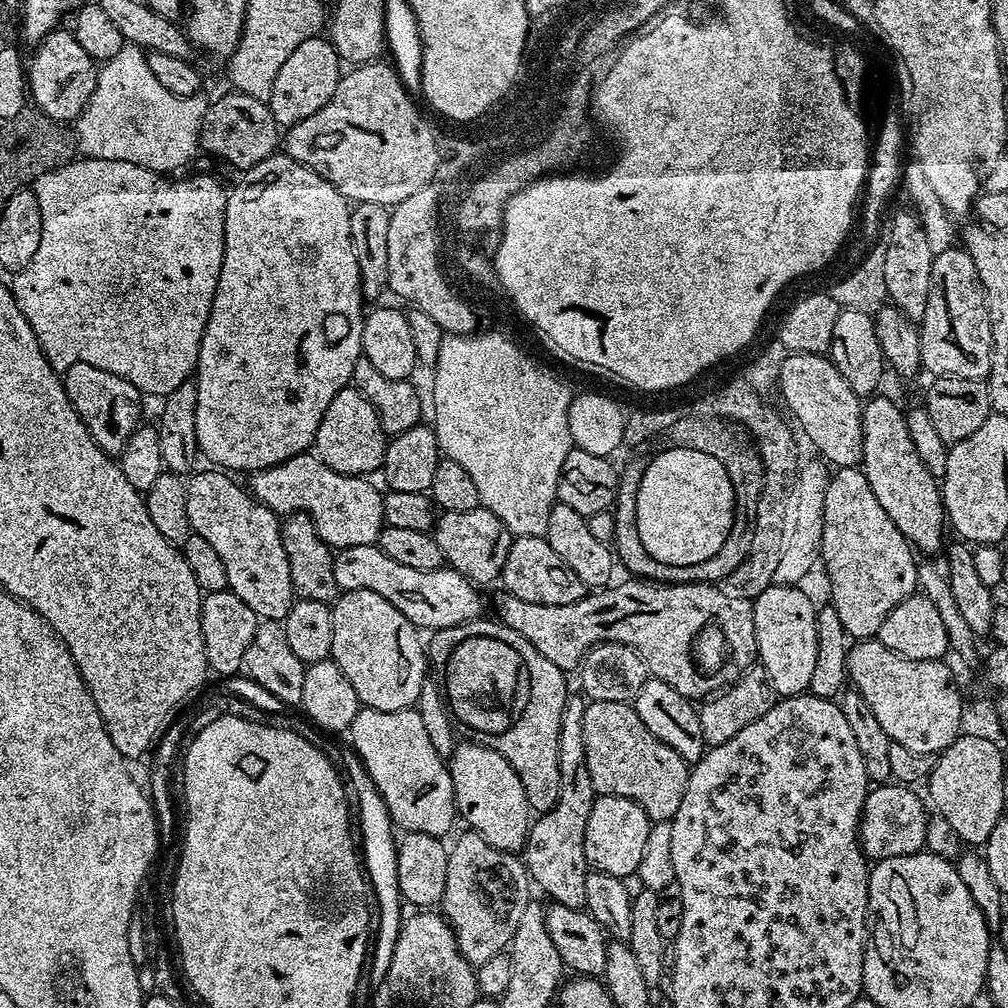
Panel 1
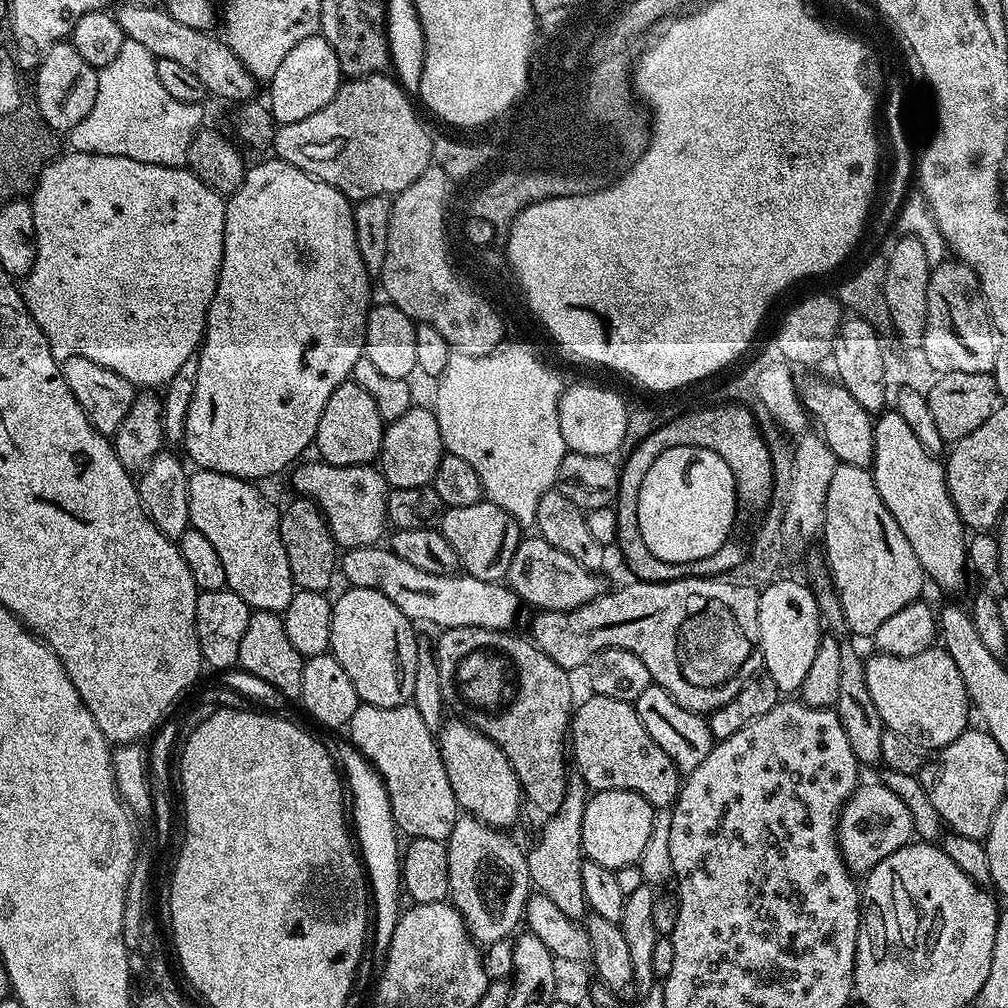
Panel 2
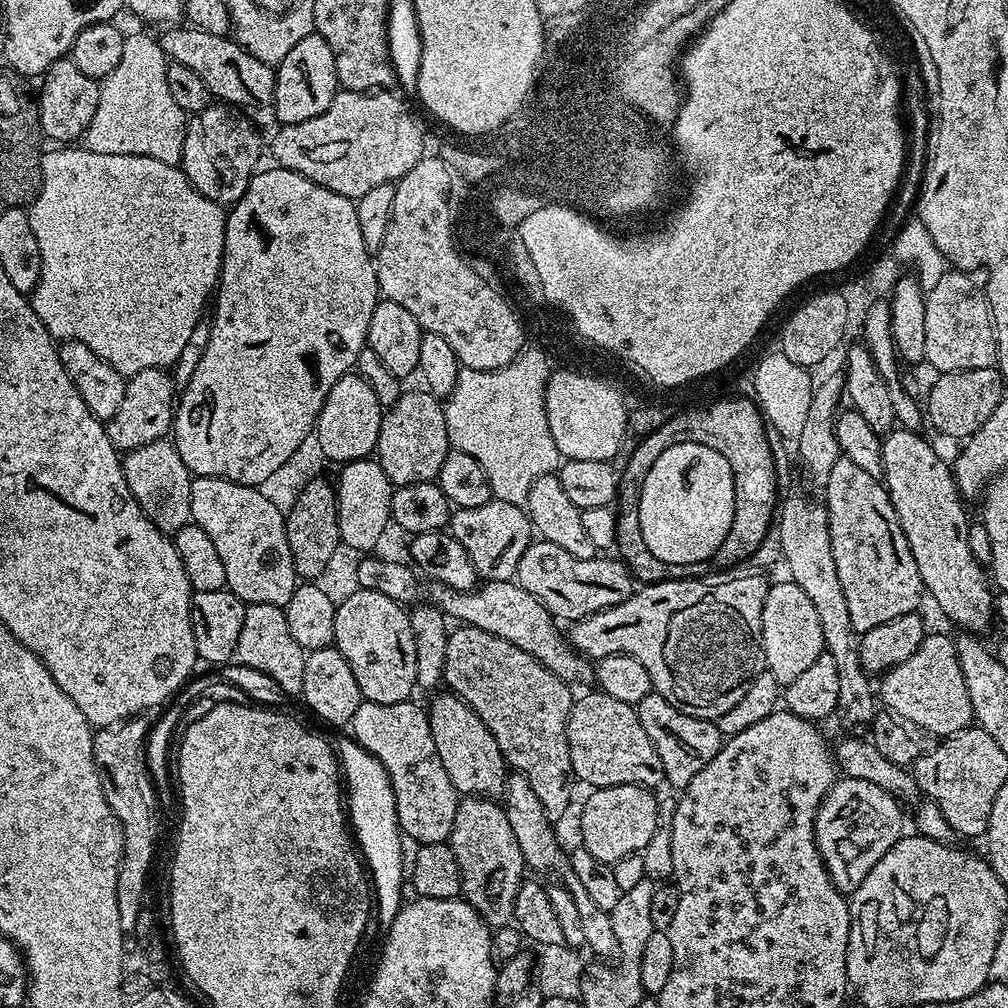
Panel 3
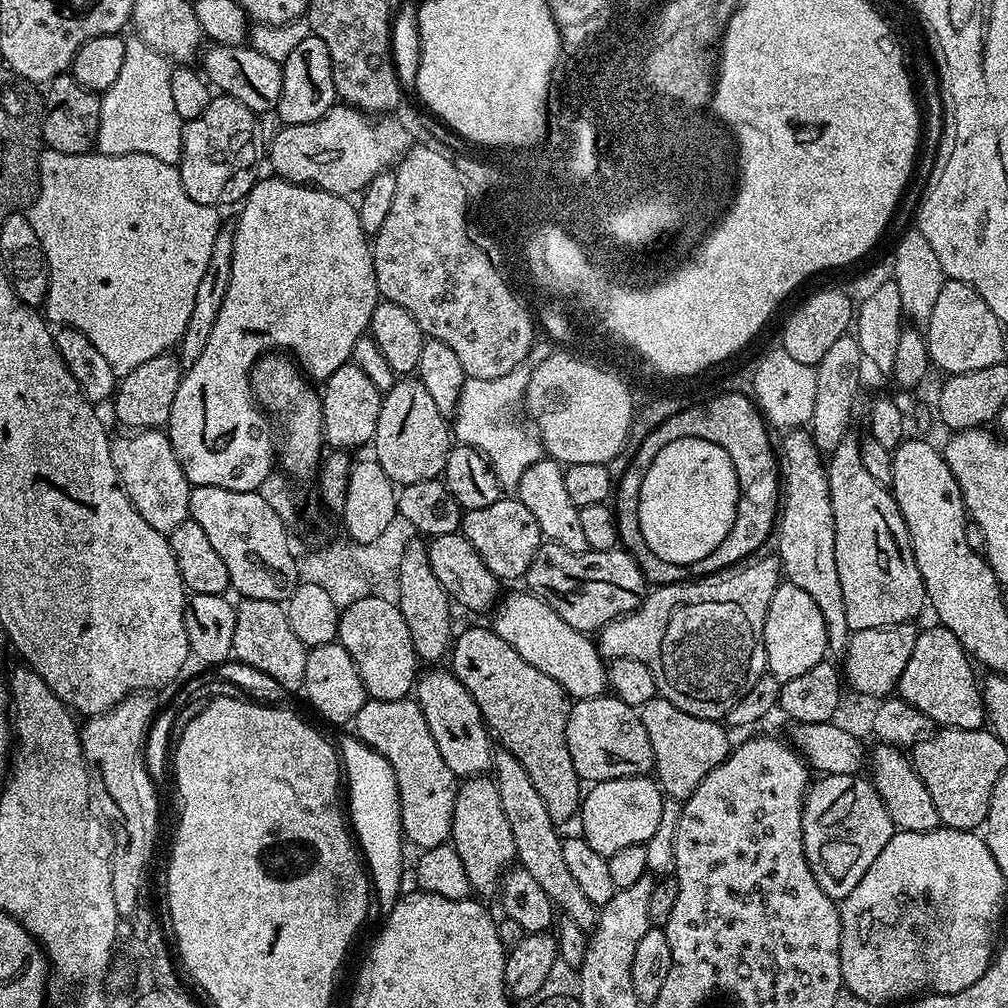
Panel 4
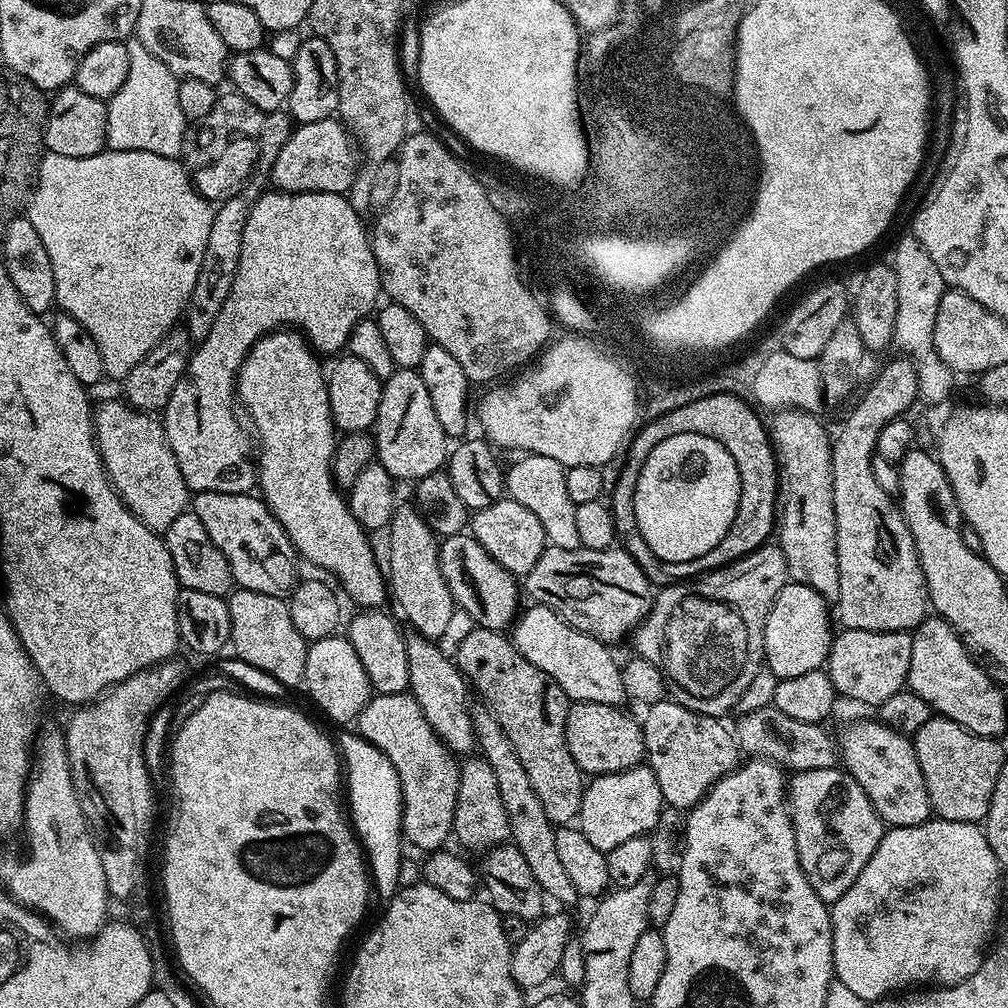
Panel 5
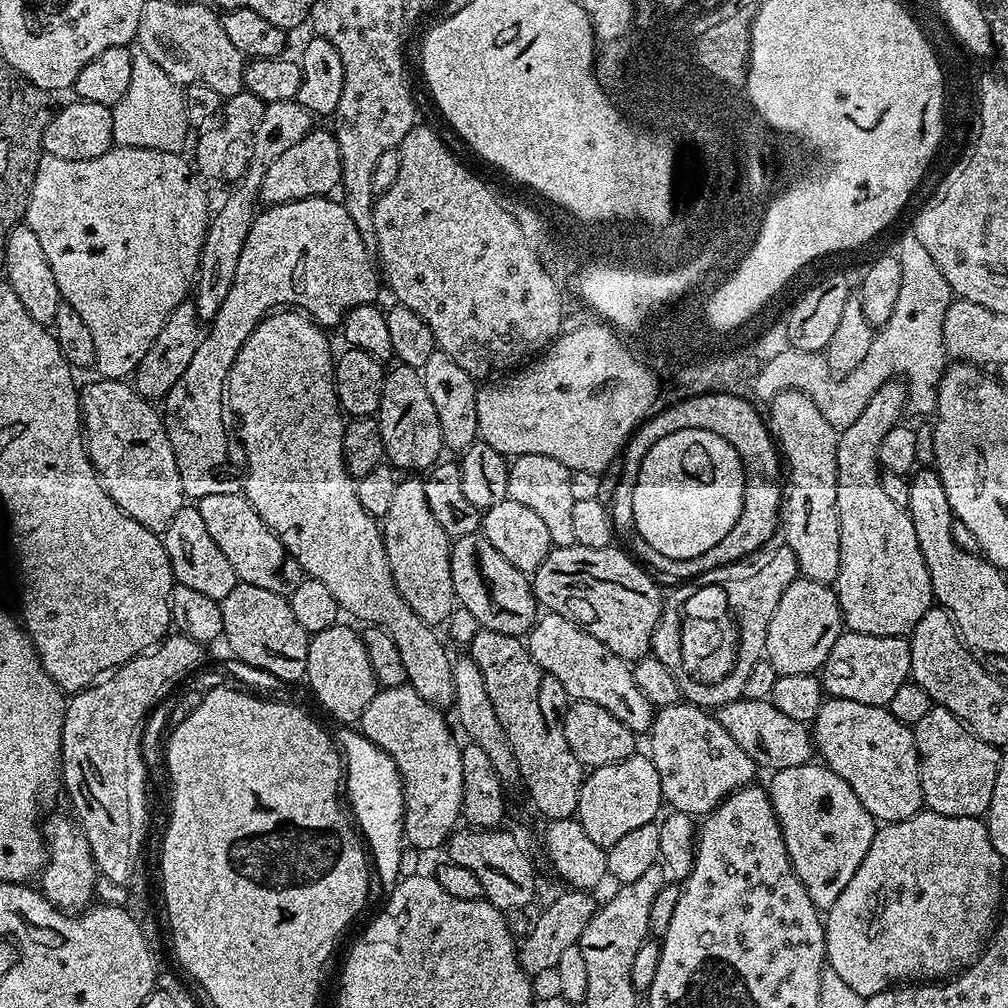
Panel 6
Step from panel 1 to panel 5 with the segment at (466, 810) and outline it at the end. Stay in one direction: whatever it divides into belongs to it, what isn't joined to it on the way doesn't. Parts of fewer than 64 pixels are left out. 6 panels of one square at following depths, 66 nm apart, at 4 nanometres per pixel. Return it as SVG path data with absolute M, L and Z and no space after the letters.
M409 635L406 639L406 656L410 661L410 682L408 692L422 706L422 714L426 714L426 722L438 734L438 738L453 754L468 754L477 747L476 731L472 714L473 705L468 705L470 685L465 680L453 657L440 649L441 645L424 636Z

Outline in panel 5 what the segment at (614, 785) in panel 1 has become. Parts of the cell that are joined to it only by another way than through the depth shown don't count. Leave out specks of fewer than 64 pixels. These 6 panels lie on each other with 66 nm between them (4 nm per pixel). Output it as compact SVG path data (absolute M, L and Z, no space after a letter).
M576 702L568 709L566 718L566 746L570 746L570 758L574 758L580 771L589 777L618 774L622 770L641 767L645 763L644 729L641 721L636 720L623 707L602 702Z

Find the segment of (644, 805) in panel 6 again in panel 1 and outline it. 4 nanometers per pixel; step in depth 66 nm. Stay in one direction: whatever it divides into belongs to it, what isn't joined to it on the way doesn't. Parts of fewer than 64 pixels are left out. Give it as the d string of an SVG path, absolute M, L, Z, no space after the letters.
M597 795L586 822L584 853L589 869L618 877L626 877L639 870L643 850L646 848L650 827L648 815L630 798Z

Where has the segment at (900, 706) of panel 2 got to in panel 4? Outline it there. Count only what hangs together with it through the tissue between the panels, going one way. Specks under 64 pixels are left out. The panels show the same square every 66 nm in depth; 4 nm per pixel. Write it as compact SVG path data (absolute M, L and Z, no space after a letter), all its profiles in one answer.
M935 626L918 631L918 642L914 642L914 654L902 670L898 685L899 699L910 702L922 714L932 719L933 725L940 728L961 728L974 730L986 724L984 693L978 683L978 676L972 673L973 661L964 647L943 626Z

